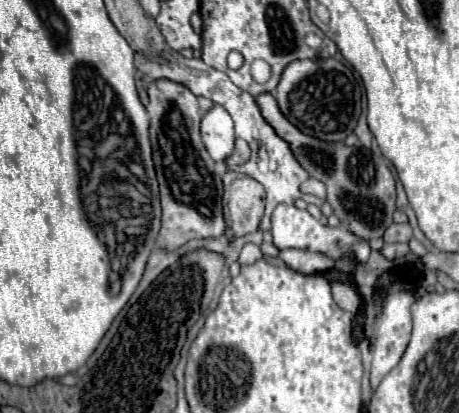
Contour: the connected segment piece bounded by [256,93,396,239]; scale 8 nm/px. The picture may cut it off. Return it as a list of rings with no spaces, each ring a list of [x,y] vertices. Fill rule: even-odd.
[[[264,93],[256,97],[264,119],[274,127],[274,131],[288,141],[298,163],[316,179],[320,179],[328,189],[328,203],[334,209],[334,215],[340,219],[340,225],[360,239],[382,239],[384,231],[394,223],[394,203],[396,203],[396,181],[386,167],[382,157],[376,157],[370,149],[362,145],[346,147],[344,143],[326,143],[314,137],[300,133],[278,109],[274,97]]]

